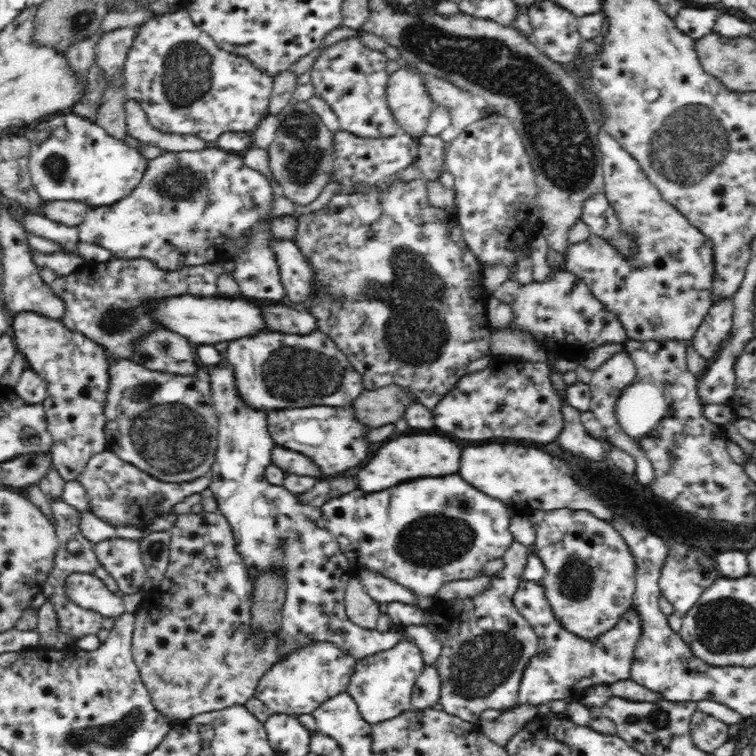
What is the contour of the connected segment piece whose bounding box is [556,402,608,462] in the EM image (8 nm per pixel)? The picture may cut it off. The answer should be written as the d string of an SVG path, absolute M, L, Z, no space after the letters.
M568 402L562 406L563 429L560 431L556 442L564 446L566 450L584 456L588 460L604 460L607 456L607 443L596 440L586 432L581 421L581 410L572 408Z

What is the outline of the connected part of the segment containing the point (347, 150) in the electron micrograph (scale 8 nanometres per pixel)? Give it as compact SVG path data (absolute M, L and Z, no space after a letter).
M336 131L332 152L332 182L338 185L334 195L353 195L372 191L389 191L392 184L400 181L399 173L413 164L419 149L419 139L408 133L366 139L346 131Z

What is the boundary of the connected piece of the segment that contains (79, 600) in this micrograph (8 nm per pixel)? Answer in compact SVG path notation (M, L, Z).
M70 574L64 584L64 595L76 606L99 612L112 622L125 612L123 598L110 591L102 580L92 574Z

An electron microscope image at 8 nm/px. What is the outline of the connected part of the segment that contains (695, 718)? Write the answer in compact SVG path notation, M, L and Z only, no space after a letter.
M698 709L691 718L693 742L697 748L703 750L703 753L713 754L729 741L729 725Z

